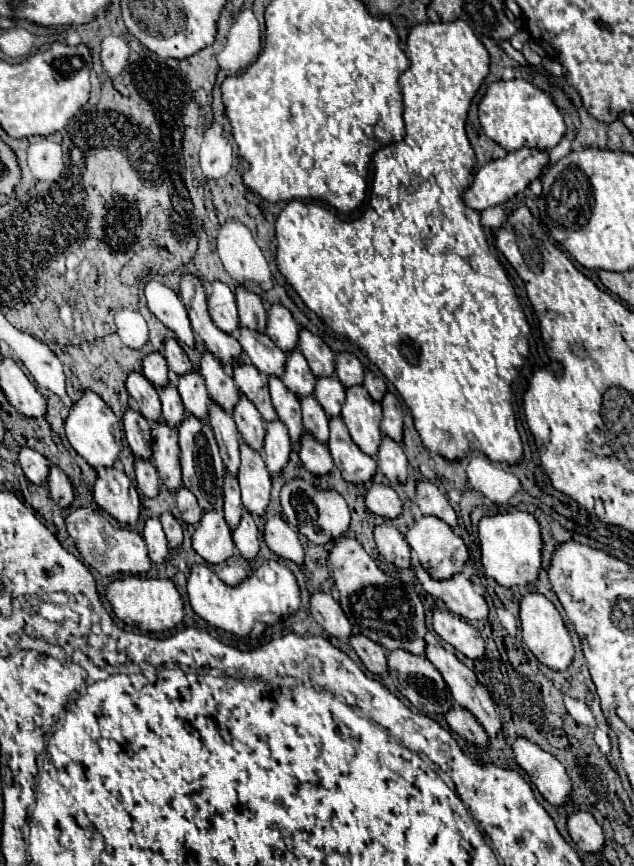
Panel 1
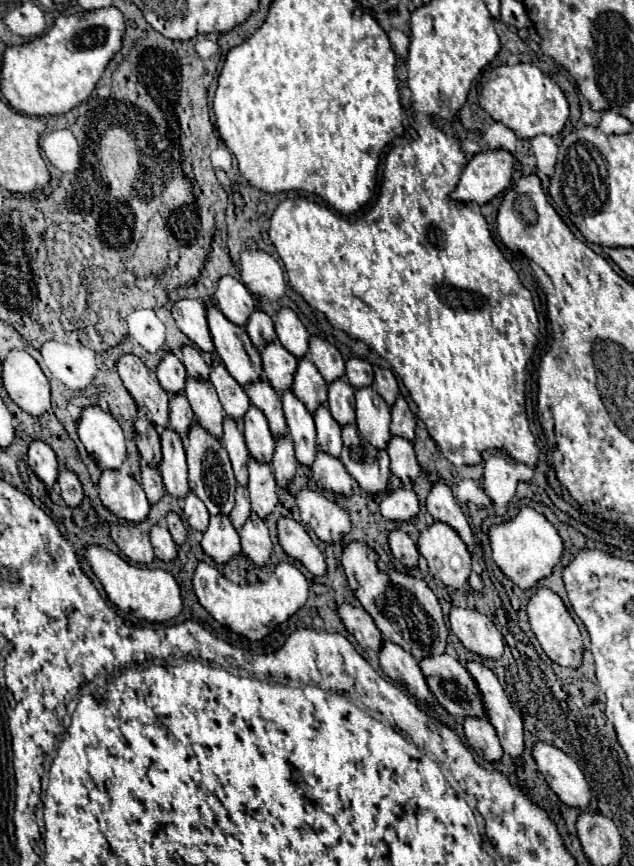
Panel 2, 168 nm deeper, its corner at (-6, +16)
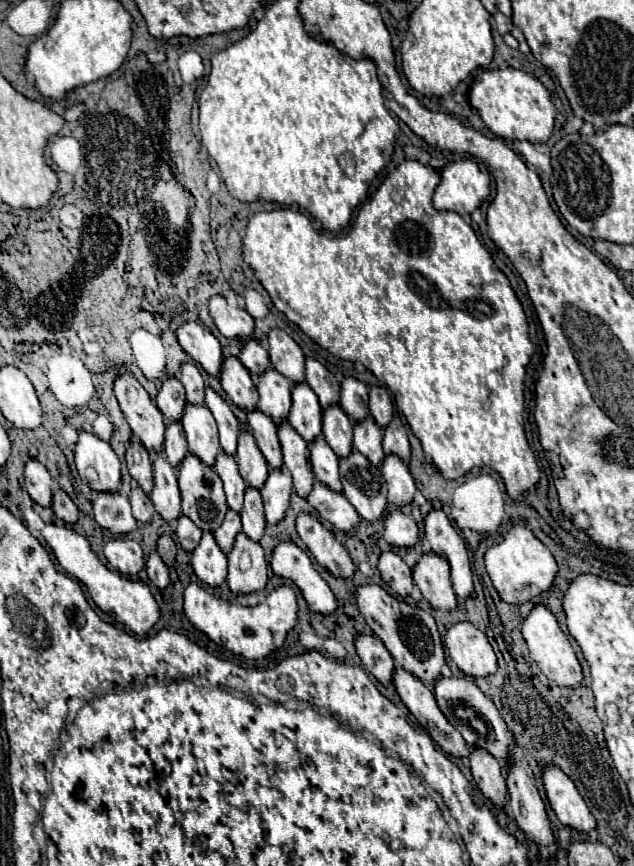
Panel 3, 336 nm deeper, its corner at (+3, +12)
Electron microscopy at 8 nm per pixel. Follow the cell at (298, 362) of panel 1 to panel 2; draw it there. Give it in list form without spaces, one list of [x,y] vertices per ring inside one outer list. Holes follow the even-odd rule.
[[[301,358],[297,362],[297,372],[291,390],[309,408],[309,412],[315,412],[319,404],[327,402],[327,382],[309,358]]]

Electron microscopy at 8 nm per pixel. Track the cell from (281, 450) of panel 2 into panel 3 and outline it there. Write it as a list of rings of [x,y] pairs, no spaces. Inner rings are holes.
[[[286,468],[270,470],[268,480],[260,492],[264,500],[266,522],[278,524],[280,520],[284,520],[286,510],[290,508],[290,496],[292,496],[292,476],[286,472]]]

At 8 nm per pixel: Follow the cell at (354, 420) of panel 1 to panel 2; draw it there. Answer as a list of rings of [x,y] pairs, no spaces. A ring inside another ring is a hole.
[[[371,386],[355,390],[355,414],[361,436],[375,448],[387,448],[391,438],[391,406]]]

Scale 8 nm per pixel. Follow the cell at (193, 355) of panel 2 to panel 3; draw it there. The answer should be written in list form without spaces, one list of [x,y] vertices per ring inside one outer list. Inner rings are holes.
[[[182,364],[182,370],[180,370],[180,382],[184,384],[186,388],[186,402],[188,404],[204,404],[204,378],[200,374],[200,370],[194,366],[194,364]]]

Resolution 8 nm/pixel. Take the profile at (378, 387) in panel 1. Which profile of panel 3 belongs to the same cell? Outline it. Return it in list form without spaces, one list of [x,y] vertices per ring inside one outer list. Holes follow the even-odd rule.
[[[382,386],[370,388],[370,404],[368,406],[370,406],[370,416],[374,418],[374,422],[380,428],[386,428],[386,424],[394,416],[394,404],[392,404],[392,398],[386,392],[386,388],[382,388]]]

